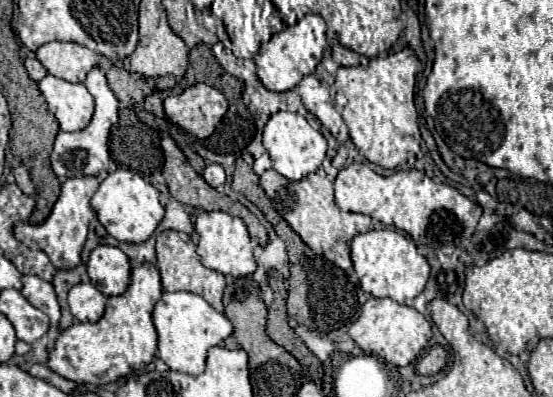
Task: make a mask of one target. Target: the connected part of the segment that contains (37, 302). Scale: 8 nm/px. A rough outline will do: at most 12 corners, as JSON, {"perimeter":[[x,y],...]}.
{"perimeter":[[23,277],[21,293],[49,319],[49,349],[59,335],[59,303],[51,283]]}

